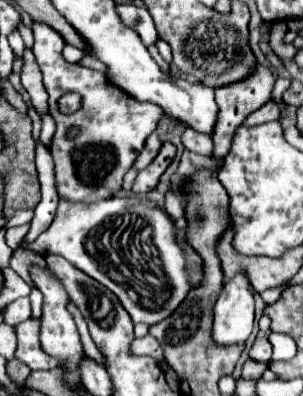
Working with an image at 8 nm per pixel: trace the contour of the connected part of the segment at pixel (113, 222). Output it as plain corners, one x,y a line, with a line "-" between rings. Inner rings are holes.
59,196
59,204
51,226
35,242
27,244
27,248
37,250
39,254
59,254
67,258
71,264
75,264
79,270
107,286
119,298
121,306
127,310
135,324
143,322
147,326
153,326
165,320
177,310
177,306
193,288
191,278
185,270
185,252
177,244
175,222
155,202
147,198
111,196
105,200
95,200
91,204
75,204

